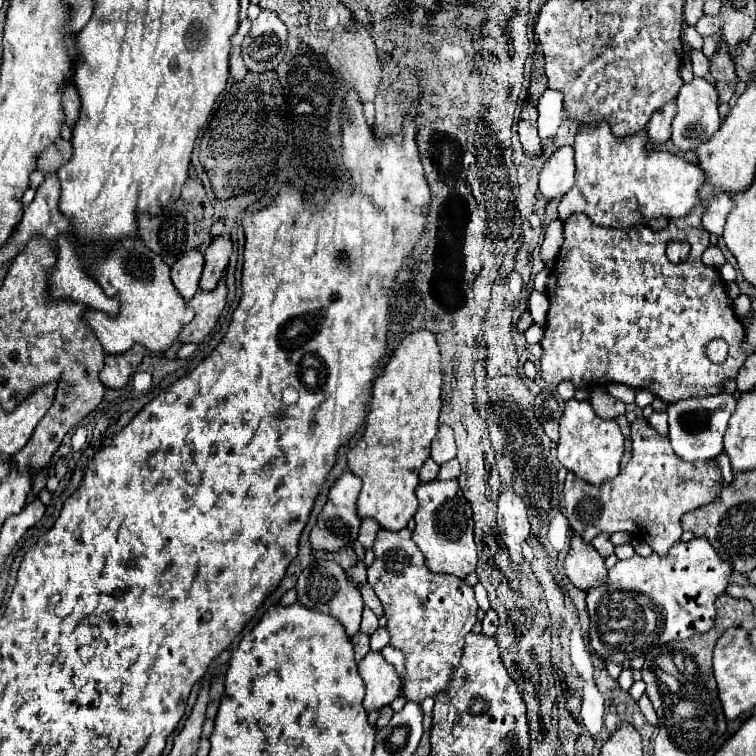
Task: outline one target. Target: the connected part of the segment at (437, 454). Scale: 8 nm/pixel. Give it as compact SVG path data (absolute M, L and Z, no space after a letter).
M440 424L436 438L432 440L432 452L430 458L436 464L444 464L456 456L456 444L454 444L454 432L450 426Z

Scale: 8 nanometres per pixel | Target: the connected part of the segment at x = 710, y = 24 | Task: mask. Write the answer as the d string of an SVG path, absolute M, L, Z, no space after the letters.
M702 16L696 24L696 30L702 34L702 36L712 36L720 30L720 18L718 16Z

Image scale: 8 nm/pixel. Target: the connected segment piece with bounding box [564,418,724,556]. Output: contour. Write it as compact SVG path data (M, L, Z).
M644 418L632 424L632 460L620 470L614 480L604 480L600 486L588 484L568 472L564 482L564 514L574 532L578 532L586 542L590 542L600 532L628 532L632 536L642 538L652 546L652 550L660 556L666 556L672 544L680 542L682 528L680 518L684 512L692 512L702 508L718 498L722 492L722 472L714 460L698 460L698 462L684 462L670 446L670 440L660 436Z

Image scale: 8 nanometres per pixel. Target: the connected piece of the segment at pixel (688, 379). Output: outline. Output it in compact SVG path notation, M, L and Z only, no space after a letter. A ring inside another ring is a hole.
M692 212L682 220L670 220L668 228L662 232L638 228L638 232L630 232L630 236L626 236L626 232L598 228L588 216L572 216L564 224L564 234L564 244L550 270L546 286L550 310L542 340L544 352L540 358L540 376L552 386L570 380L576 390L588 390L612 382L638 390L648 388L666 404L722 394L724 384L736 378L738 368L754 350L742 348L746 330L734 314L720 272L702 262L702 254L710 246L710 234L702 230L698 212ZM670 240L690 244L690 256L686 262L670 264L666 258L666 244ZM716 338L726 340L728 344L728 358L722 364L712 364L704 354L706 344Z

